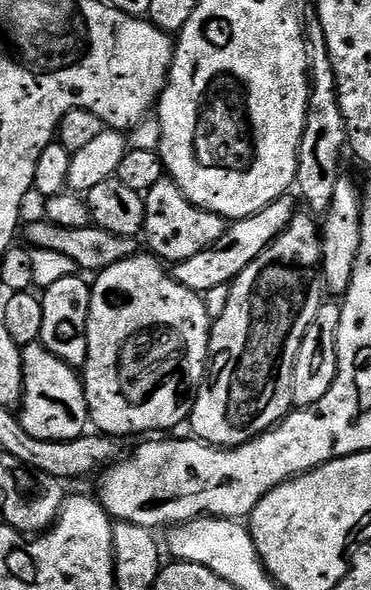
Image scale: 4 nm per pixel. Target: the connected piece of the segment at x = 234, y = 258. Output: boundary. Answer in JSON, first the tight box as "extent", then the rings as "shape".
{"extent":[170,196,294,296],"shape":[[[288,196],[279,198],[274,200],[274,204],[266,204],[262,212],[254,212],[254,216],[235,219],[222,236],[222,240],[218,240],[218,244],[206,248],[206,252],[198,252],[198,256],[190,256],[190,260],[175,263],[170,270],[172,277],[178,280],[178,284],[201,296],[210,292],[210,288],[219,288],[221,284],[235,282],[236,277],[246,272],[252,261],[262,256],[265,248],[292,223],[294,209],[292,210],[290,199]]]}

